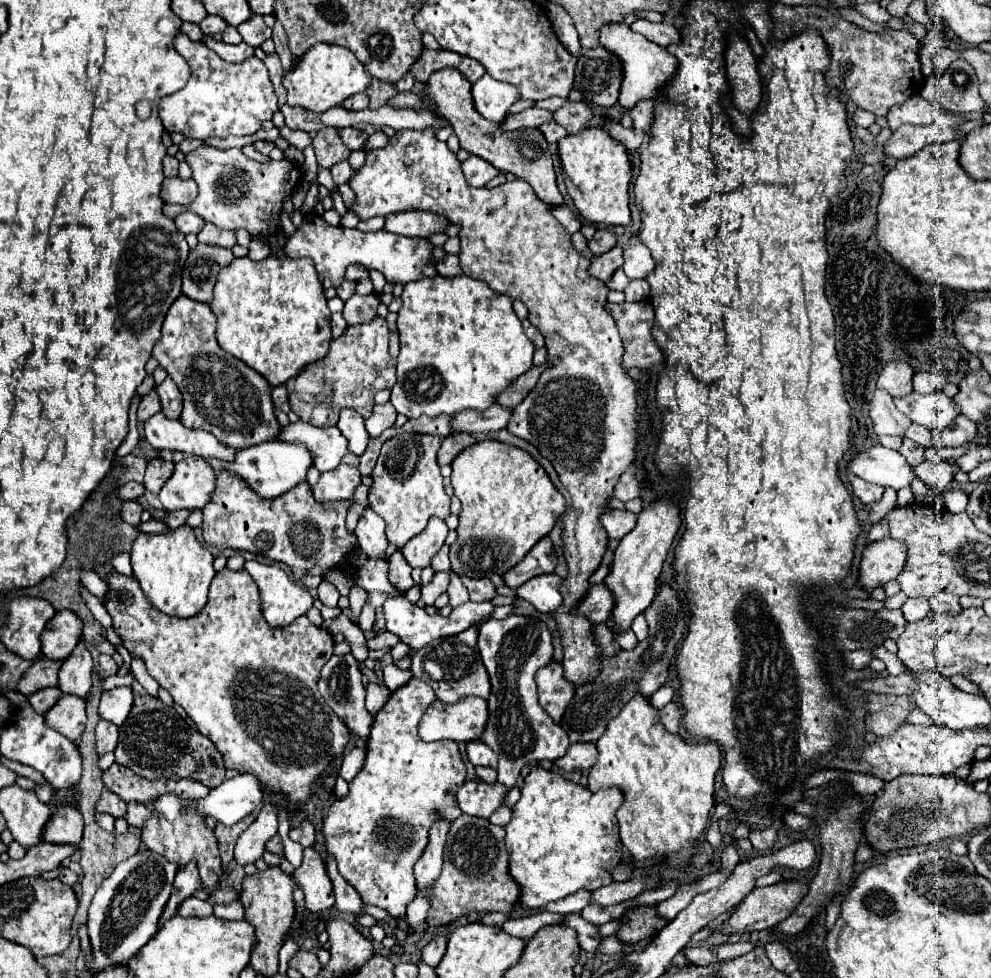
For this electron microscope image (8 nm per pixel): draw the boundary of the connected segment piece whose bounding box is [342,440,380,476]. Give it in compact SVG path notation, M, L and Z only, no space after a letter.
M370 440L368 450L362 456L354 456L352 452L348 452L342 462L356 466L362 476L370 476L378 459L378 452L380 452L380 440Z

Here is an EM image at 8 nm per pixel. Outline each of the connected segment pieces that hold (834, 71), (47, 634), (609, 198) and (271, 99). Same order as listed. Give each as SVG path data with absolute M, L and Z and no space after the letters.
M776 4L772 12L778 20L778 28L774 32L782 32L782 38L786 38L790 32L802 32L806 28L820 30L832 50L828 82L834 90L838 90L838 94L852 98L860 108L870 110L876 116L886 116L892 106L904 104L926 84L920 68L920 42L908 30L888 30L884 34L872 34L852 22L846 22L844 18L832 16L820 6Z
M60 610L42 632L42 654L52 660L70 656L82 636L82 620L70 610Z
M586 128L580 136L562 138L558 142L558 154L564 168L564 184L580 216L594 224L630 226L628 186L632 180L632 168L626 146L610 138L604 128Z
M182 32L176 36L174 46L190 64L192 78L182 90L164 96L158 102L160 118L170 134L180 132L188 138L200 140L206 140L210 136L226 138L230 134L248 136L258 132L262 128L262 122L272 120L272 114L278 110L278 98L274 94L274 86L262 60L254 56L250 60L244 60L242 64L226 62L218 54L214 54L206 44L192 42Z

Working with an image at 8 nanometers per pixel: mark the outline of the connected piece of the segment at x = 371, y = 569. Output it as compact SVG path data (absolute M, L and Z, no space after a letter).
M366 560L364 566L360 566L356 570L356 576L354 576L354 584L364 588L366 592L384 592L384 594L390 594L390 596L404 596L404 592L400 588L396 588L388 576L386 576L386 564L382 562L376 562L376 560Z

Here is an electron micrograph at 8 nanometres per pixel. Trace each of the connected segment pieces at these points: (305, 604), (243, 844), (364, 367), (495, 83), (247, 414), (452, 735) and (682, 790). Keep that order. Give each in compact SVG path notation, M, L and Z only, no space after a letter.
M248 560L244 570L260 588L262 612L270 626L284 628L314 606L314 596L304 586L294 584L282 568Z
M264 804L258 818L242 832L242 836L236 842L234 860L240 866L256 864L256 860L262 858L266 852L266 842L278 832L278 818L274 804Z
M382 316L370 324L348 326L344 334L330 344L326 360L310 364L302 374L286 382L292 412L306 424L336 426L342 408L354 408L364 418L370 418L374 394L382 388L392 388L396 382L396 360L388 354L388 326Z
M482 76L472 86L472 96L474 96L474 106L486 120L500 122L504 120L508 108L520 100L520 90L514 84Z
M184 294L170 306L162 324L162 338L152 356L176 380L184 396L182 424L212 432L222 444L240 450L278 436L280 424L270 398L270 384L238 358L224 352L216 342L216 316L208 304L186 298Z
M468 696L458 704L446 704L436 700L426 710L420 724L420 736L426 742L454 740L468 744L470 740L480 740L488 722L488 702L484 698Z
M634 696L634 700L630 700L630 704L626 704L614 720L610 720L610 726L596 746L598 760L588 774L588 788L594 792L602 790L604 786L618 786L624 790L624 804L616 818L620 822L620 840L630 852L630 858L636 862L658 860L676 872L686 872L690 858L698 854L698 842L708 828L708 816L716 804L714 776L720 770L718 746L710 742L686 742L678 734L666 732L658 720L658 710L654 710L642 696Z

